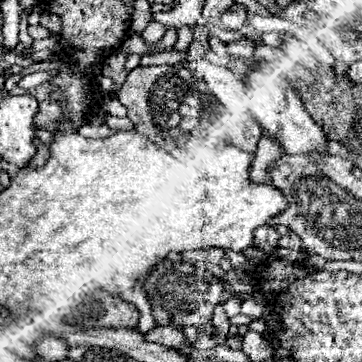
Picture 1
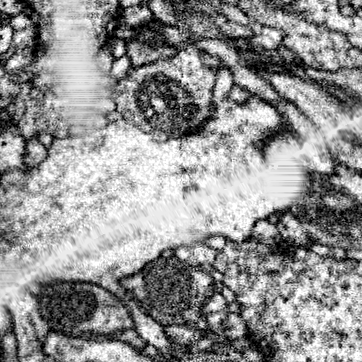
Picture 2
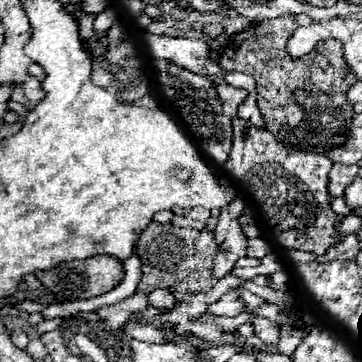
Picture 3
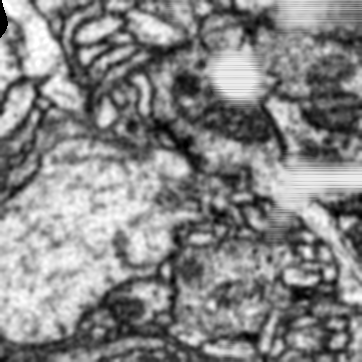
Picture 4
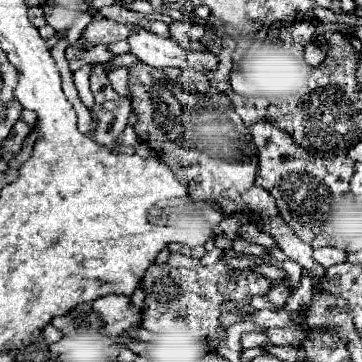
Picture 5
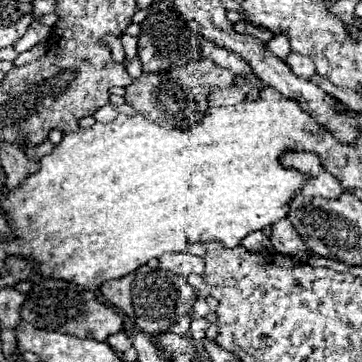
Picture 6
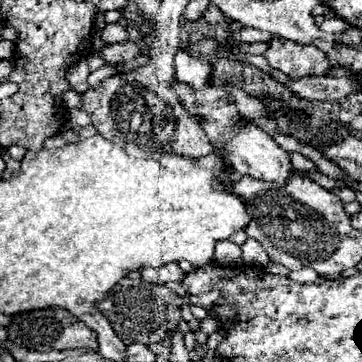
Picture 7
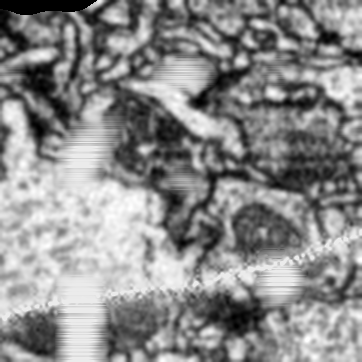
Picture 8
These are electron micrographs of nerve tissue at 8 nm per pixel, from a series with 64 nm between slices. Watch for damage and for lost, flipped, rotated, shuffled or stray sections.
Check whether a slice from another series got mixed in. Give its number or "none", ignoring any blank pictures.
none

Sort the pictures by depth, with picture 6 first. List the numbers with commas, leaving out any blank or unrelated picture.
6, 2, 7, 1, 8, 3, 5, 4

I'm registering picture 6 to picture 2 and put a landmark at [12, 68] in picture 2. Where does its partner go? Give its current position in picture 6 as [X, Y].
[25, 60]

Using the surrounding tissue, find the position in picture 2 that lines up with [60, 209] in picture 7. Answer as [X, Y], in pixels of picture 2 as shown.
[83, 196]

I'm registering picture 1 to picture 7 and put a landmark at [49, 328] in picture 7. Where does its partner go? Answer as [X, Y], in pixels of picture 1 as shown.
[85, 303]

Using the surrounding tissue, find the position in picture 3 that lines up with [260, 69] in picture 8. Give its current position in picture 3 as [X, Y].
[278, 24]

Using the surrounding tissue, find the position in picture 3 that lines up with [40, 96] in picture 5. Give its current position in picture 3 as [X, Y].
[50, 49]

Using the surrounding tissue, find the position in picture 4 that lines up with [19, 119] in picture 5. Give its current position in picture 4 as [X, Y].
[33, 111]

